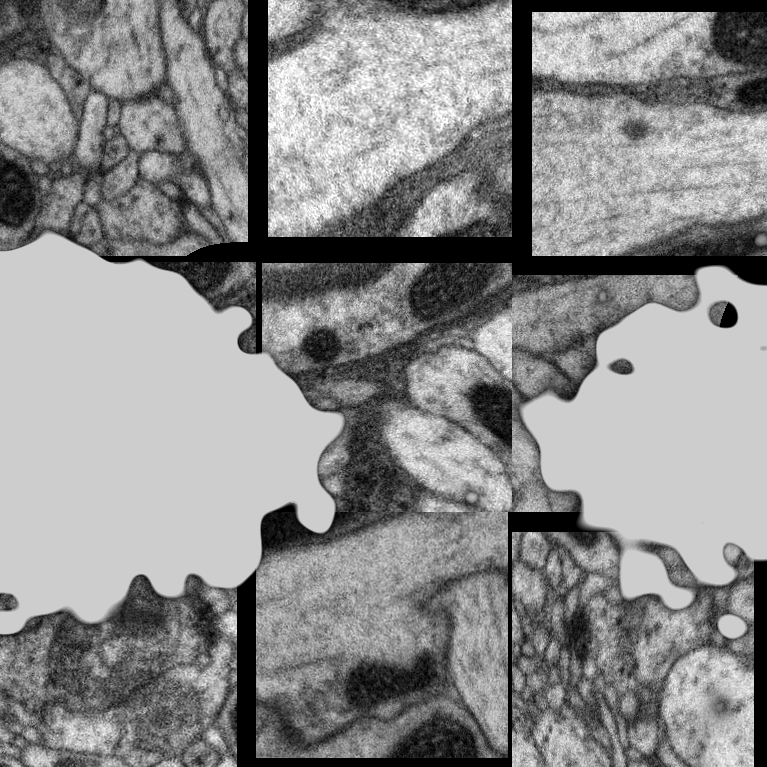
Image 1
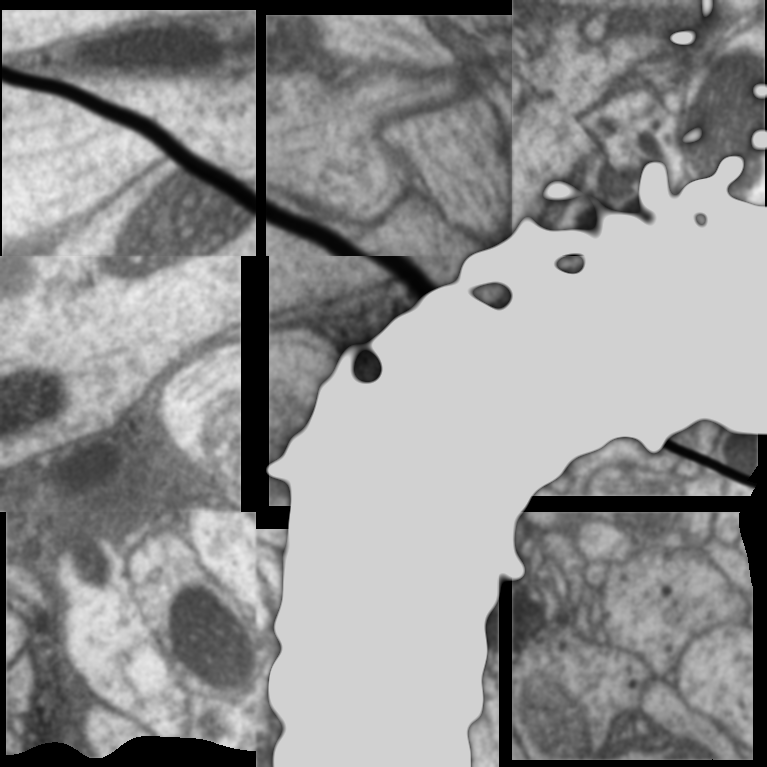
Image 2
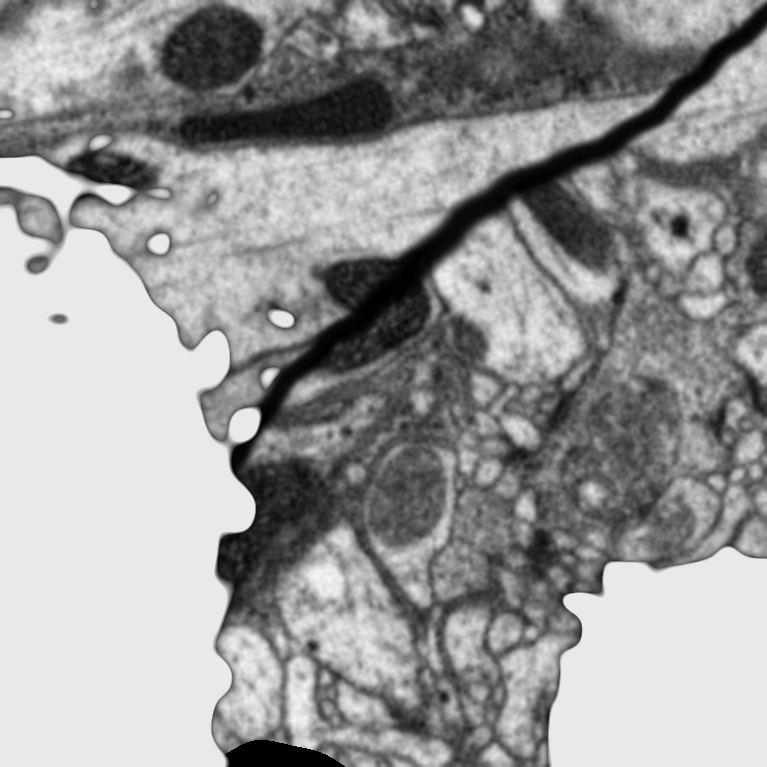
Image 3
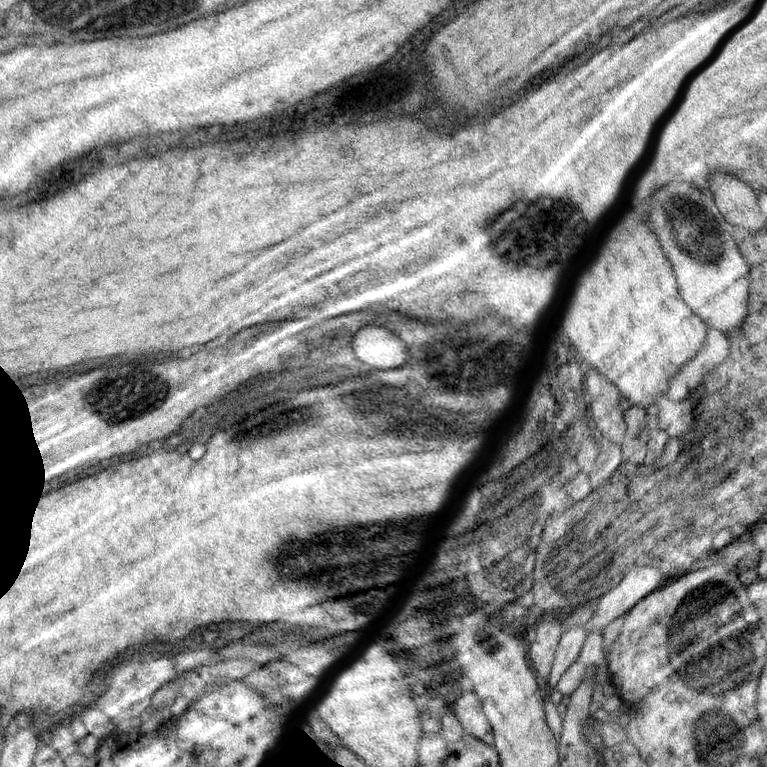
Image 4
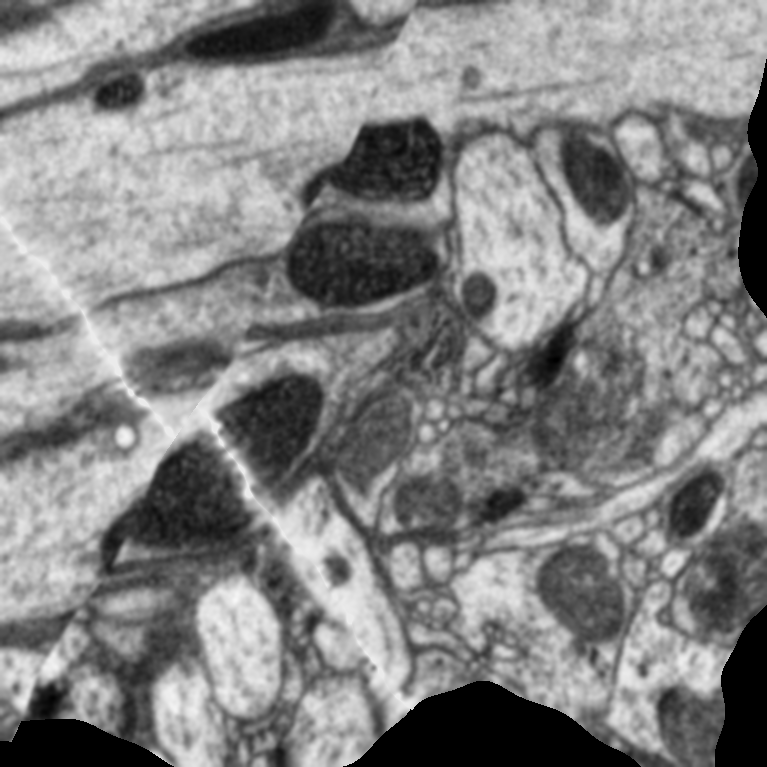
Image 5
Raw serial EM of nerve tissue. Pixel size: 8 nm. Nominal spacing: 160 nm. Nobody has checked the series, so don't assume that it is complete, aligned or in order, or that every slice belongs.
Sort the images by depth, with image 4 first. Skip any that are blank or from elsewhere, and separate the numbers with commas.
4, 5, 3, 1, 2

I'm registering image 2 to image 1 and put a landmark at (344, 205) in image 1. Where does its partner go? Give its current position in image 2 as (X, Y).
(63, 431)

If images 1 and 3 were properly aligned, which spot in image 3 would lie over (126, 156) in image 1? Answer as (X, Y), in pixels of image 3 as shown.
(339, 724)

